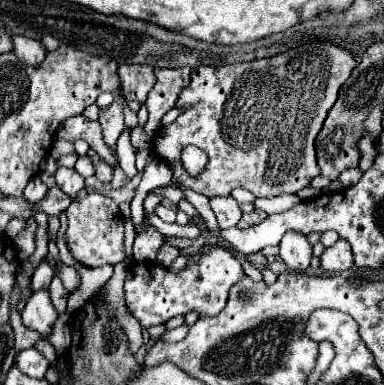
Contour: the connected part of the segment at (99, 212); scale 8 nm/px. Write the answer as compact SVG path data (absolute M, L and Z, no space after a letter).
M88 193L84 199L76 199L66 209L68 227L64 233L66 247L70 249L72 257L84 267L102 267L102 265L116 265L124 261L124 221L118 211L118 205L102 195L102 193Z

